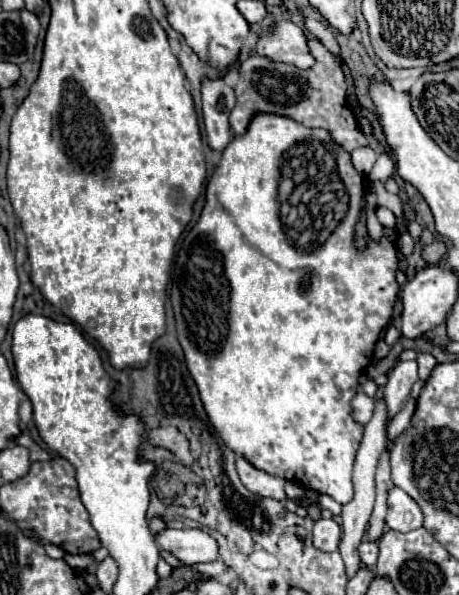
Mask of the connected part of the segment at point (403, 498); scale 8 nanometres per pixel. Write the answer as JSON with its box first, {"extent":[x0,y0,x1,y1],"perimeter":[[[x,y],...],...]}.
{"extent":[387,487,423,531],"perimeter":[[[393,487],[389,491],[389,499],[387,499],[389,511],[387,511],[387,527],[395,529],[395,531],[413,531],[419,529],[423,525],[423,513],[421,507],[417,505],[417,501],[413,501],[413,497],[409,497],[403,489]]]}

